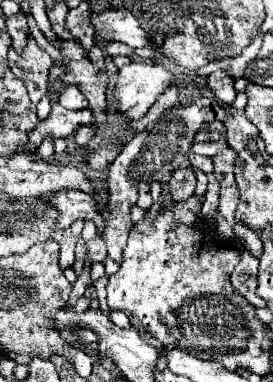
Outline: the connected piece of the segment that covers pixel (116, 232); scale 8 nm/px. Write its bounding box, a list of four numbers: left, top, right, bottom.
[103,131,147,261]

